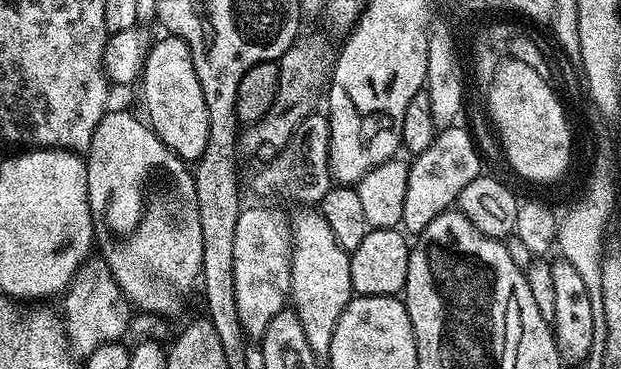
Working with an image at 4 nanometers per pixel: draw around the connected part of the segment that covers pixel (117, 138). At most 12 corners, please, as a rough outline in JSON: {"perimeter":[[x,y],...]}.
{"perimeter":[[109,110],[85,150],[98,255],[139,312],[201,284],[192,169]]}

